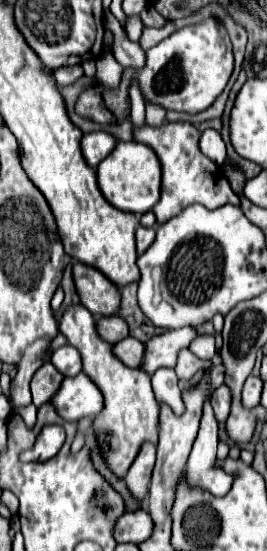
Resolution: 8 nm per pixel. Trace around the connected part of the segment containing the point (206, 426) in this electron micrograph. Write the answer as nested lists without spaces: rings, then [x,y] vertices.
[[[210,398],[204,402],[204,412],[200,420],[200,430],[196,442],[192,446],[186,474],[188,482],[194,486],[202,486],[214,496],[224,496],[234,482],[232,474],[226,474],[220,468],[214,468],[216,462],[216,444],[218,444],[218,420],[212,412]]]

